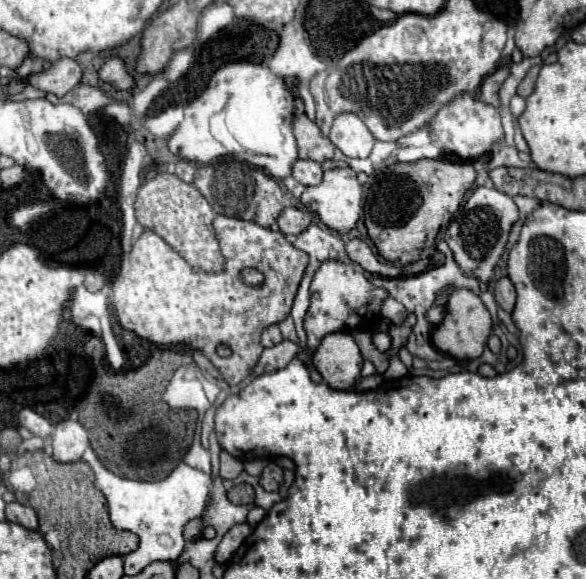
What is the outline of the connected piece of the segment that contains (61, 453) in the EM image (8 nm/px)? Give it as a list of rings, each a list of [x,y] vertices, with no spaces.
[[[64,419],[56,425],[52,435],[52,447],[54,447],[54,459],[60,463],[72,463],[82,457],[88,441],[88,431],[78,423]]]

